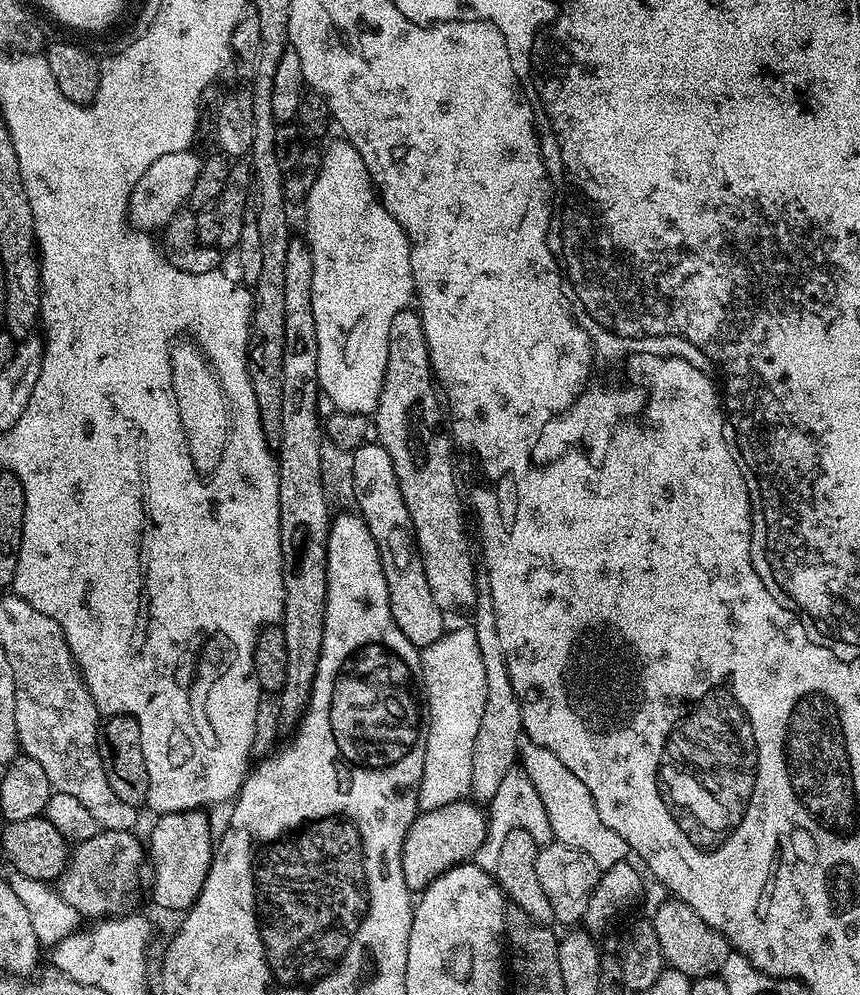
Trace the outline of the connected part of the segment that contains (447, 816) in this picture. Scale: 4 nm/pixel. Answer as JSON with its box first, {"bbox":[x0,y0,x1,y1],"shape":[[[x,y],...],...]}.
{"bbox":[402,798,487,894],"shape":[[[468,798],[455,800],[429,812],[421,811],[410,826],[402,846],[402,874],[408,889],[419,894],[455,864],[471,861],[486,838],[487,824],[485,809]]]}

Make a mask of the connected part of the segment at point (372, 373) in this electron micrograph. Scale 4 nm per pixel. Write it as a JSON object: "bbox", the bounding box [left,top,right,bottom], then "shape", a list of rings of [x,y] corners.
{"bbox":[306,147,414,416],"shape":[[[327,147],[323,149],[322,158],[324,161],[320,164],[320,173],[316,176],[316,181],[312,184],[312,189],[308,192],[308,236],[306,235],[306,243],[309,252],[312,253],[312,261],[314,262],[314,286],[312,287],[312,301],[314,302],[314,322],[316,323],[316,333],[318,334],[318,378],[320,379],[320,390],[323,395],[330,398],[330,402],[334,402],[334,406],[341,412],[357,412],[363,416],[375,413],[378,406],[378,398],[382,394],[382,386],[384,385],[384,375],[386,374],[386,358],[388,357],[388,343],[390,342],[390,322],[394,322],[394,314],[405,311],[413,303],[414,289],[412,287],[412,267],[410,266],[410,242],[406,238],[406,234],[402,230],[402,226],[398,226],[398,222],[394,222],[394,218],[384,205],[380,203],[376,189],[372,186],[372,179],[366,170],[366,162],[362,162],[362,154],[358,154],[355,149],[352,152],[332,152]]]}

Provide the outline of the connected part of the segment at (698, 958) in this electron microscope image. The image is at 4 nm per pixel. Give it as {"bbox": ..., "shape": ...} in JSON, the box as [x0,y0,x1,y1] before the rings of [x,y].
{"bbox":[650,898,730,978],"shape":[[[668,898],[665,904],[656,908],[656,913],[650,916],[654,930],[658,934],[658,942],[662,946],[664,963],[671,971],[681,972],[689,978],[715,976],[723,973],[724,963],[728,960],[730,945],[721,932],[716,932],[690,906],[675,898]]]}

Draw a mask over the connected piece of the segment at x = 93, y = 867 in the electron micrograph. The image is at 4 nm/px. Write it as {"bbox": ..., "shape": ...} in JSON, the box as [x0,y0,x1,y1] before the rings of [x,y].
{"bbox":[54,831,146,918],"shape":[[[135,831],[130,832],[97,832],[94,838],[75,845],[68,857],[68,865],[64,868],[59,880],[55,881],[54,888],[59,896],[69,903],[81,917],[94,916],[93,918],[119,917],[129,911],[132,899],[140,888],[140,879],[146,876],[146,848],[136,837]]]}

